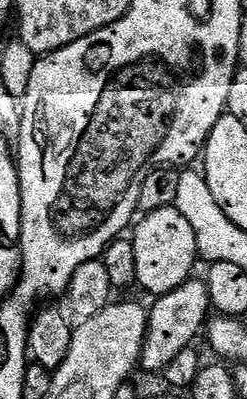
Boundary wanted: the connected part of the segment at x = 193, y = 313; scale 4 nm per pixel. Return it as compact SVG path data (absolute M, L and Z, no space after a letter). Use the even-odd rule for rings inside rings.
M189 278L182 286L170 290L165 296L155 297L156 305L148 313L148 329L144 335L144 345L140 351L141 369L162 374L166 366L182 350L193 347L197 343L196 335L205 331L210 319L212 299L208 293L208 285L203 279Z

